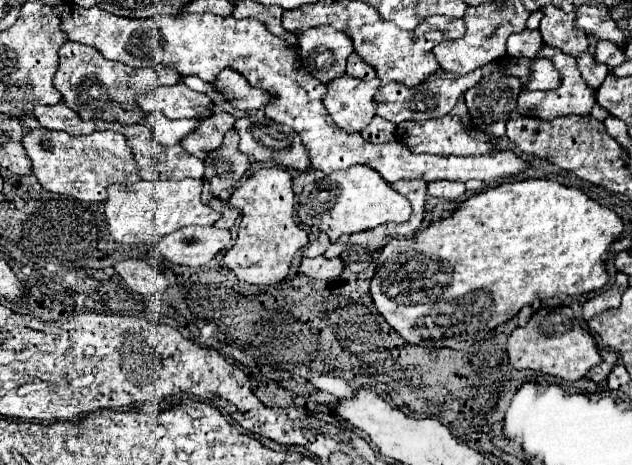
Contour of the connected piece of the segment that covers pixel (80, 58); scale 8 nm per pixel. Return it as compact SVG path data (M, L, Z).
M65 42L59 48L59 68L55 72L53 84L61 92L63 102L69 108L73 108L77 114L81 114L83 120L119 118L119 122L133 124L133 122L143 122L145 118L141 108L137 108L133 94L145 92L163 84L173 84L177 80L181 80L181 76L175 70L165 68L163 64L157 64L155 68L129 68L127 64L103 58L95 48L75 44L75 42Z

